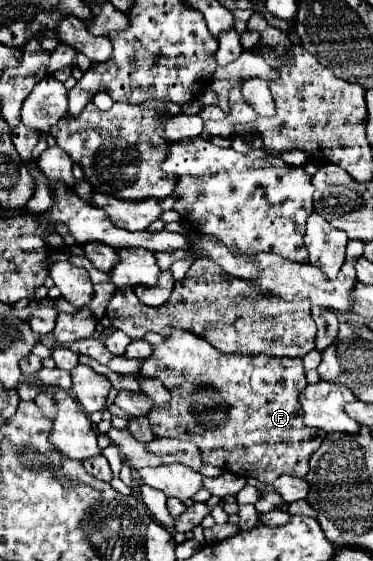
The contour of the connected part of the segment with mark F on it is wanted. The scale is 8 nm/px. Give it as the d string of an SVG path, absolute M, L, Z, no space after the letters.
M174 329L172 337L154 347L154 353L144 361L142 373L156 377L172 395L172 405L154 407L148 413L154 437L174 437L192 441L202 453L206 465L220 467L228 473L254 477L264 483L276 481L280 475L306 477L310 455L320 447L326 433L322 429L306 427L302 421L300 391L306 387L302 359L292 357L268 357L268 355L224 355L216 351L202 337L194 337L184 329Z

